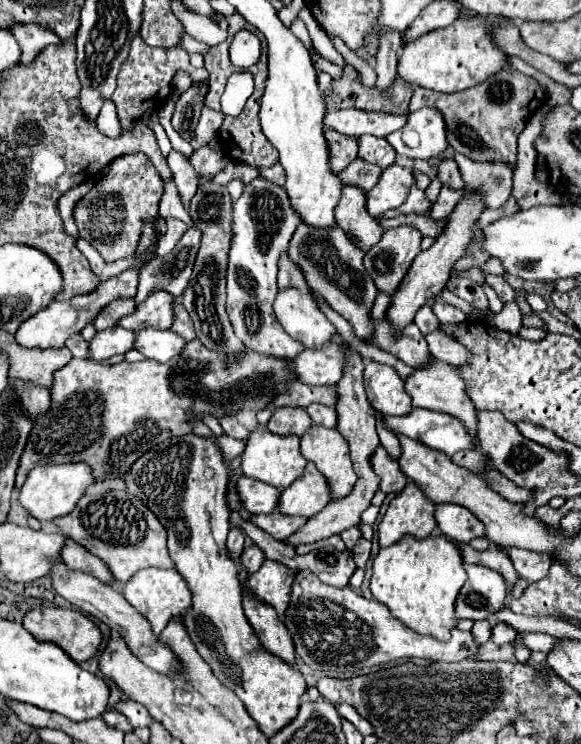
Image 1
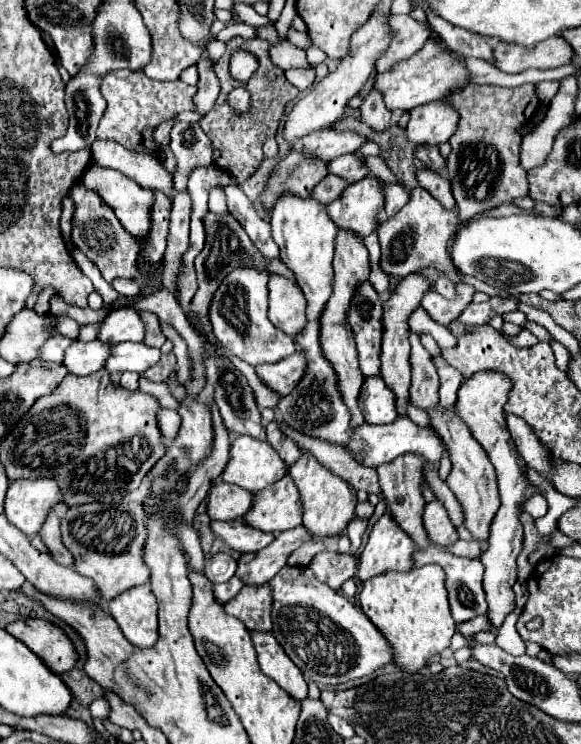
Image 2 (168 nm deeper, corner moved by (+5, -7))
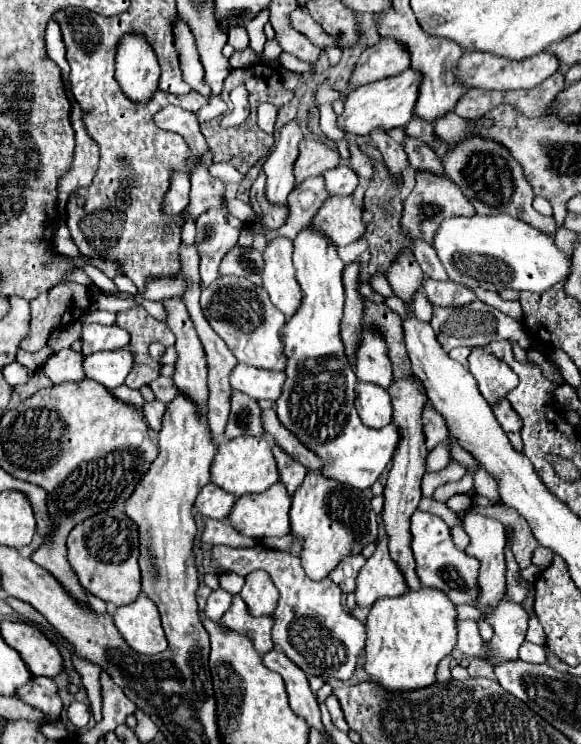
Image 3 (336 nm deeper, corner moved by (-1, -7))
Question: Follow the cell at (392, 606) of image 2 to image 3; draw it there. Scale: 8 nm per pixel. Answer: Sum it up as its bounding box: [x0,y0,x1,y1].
[366,587,458,691]

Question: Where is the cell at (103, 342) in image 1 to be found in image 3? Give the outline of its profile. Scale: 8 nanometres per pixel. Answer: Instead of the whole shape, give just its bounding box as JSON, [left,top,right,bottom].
[42,349,84,383]

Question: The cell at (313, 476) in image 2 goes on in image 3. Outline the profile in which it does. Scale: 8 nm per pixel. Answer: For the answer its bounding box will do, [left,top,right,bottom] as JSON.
[290,469,380,581]

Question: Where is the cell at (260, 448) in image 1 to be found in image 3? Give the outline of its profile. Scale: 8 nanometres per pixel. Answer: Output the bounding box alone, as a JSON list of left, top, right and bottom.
[210,435,280,497]

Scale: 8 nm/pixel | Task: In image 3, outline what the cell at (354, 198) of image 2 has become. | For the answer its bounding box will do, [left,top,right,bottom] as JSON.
[312,195,366,247]

